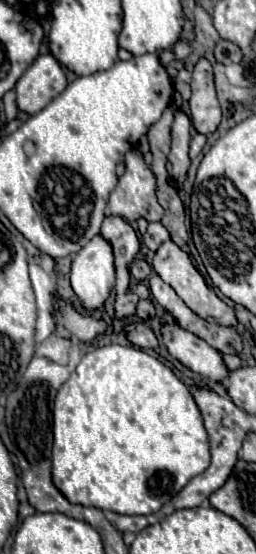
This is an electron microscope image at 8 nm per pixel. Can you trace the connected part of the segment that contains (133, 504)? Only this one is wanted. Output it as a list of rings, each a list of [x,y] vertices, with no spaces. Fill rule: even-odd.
[[[72,338],[72,350],[68,364],[57,364],[64,366],[69,373],[68,379],[56,394],[56,400],[52,406],[52,434],[53,448],[51,455],[51,474],[54,486],[68,498],[72,504],[82,504],[82,506],[94,506],[100,510],[112,510],[118,514],[154,514],[158,512],[168,500],[172,500],[188,482],[190,478],[202,474],[210,466],[210,442],[208,434],[202,422],[202,414],[188,390],[188,386],[168,368],[164,366],[158,358],[146,354],[140,348],[134,346],[120,346],[120,344],[110,344],[110,346],[97,346],[92,343],[81,343]]]

